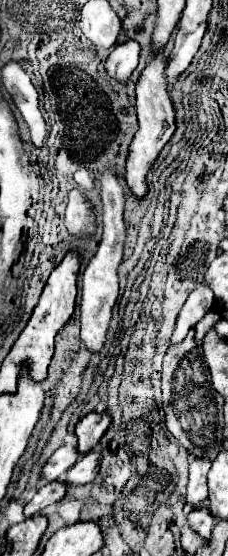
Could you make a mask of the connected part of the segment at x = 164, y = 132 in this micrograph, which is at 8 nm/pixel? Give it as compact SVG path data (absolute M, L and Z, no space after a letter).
M159 53L159 57L155 57L155 61L151 61L139 81L137 81L137 115L139 115L139 129L129 145L129 155L127 155L127 165L125 165L125 185L129 189L129 193L135 199L143 199L147 193L147 183L145 177L149 173L149 169L153 167L155 159L159 157L161 149L167 145L167 141L171 139L171 135L175 133L175 109L171 105L169 93L167 93L167 83L163 77L163 67L167 63L167 57L163 53Z

